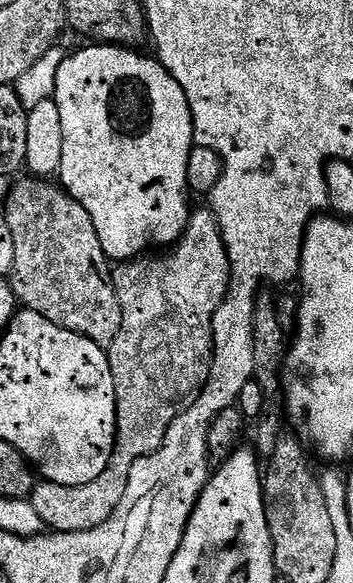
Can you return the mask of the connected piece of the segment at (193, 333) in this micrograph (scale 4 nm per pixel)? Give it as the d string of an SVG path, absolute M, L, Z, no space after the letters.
M203 206L199 212L198 209L191 211L190 225L184 230L182 239L169 250L163 252L166 252L163 256L150 254L145 258L127 260L119 263L113 269L112 279L114 289L118 292L118 301L120 302L120 310L122 311L122 325L120 326L120 334L116 334L114 341L108 345L112 378L116 382L116 426L118 427L114 431L112 458L108 458L108 466L104 470L104 474L100 474L100 478L96 478L84 486L60 486L51 480L42 480L35 483L34 489L31 490L28 499L30 505L36 509L36 514L40 514L43 525L47 529L55 532L83 532L84 530L96 530L96 526L104 526L104 522L108 522L108 518L112 518L116 506L120 506L120 498L124 498L124 490L128 490L128 474L132 474L132 466L136 466L136 462L140 462L140 458L144 458L156 450L160 450L160 446L164 442L164 434L168 434L168 426L172 426L172 422L178 417L178 413L183 408L192 406L196 402L196 398L202 393L203 386L208 382L210 371L212 370L212 358L214 357L214 331L212 330L212 322L214 321L216 310L222 305L222 300L226 296L226 291L230 285L228 254L222 241L218 220L214 217L213 211L206 206Z

